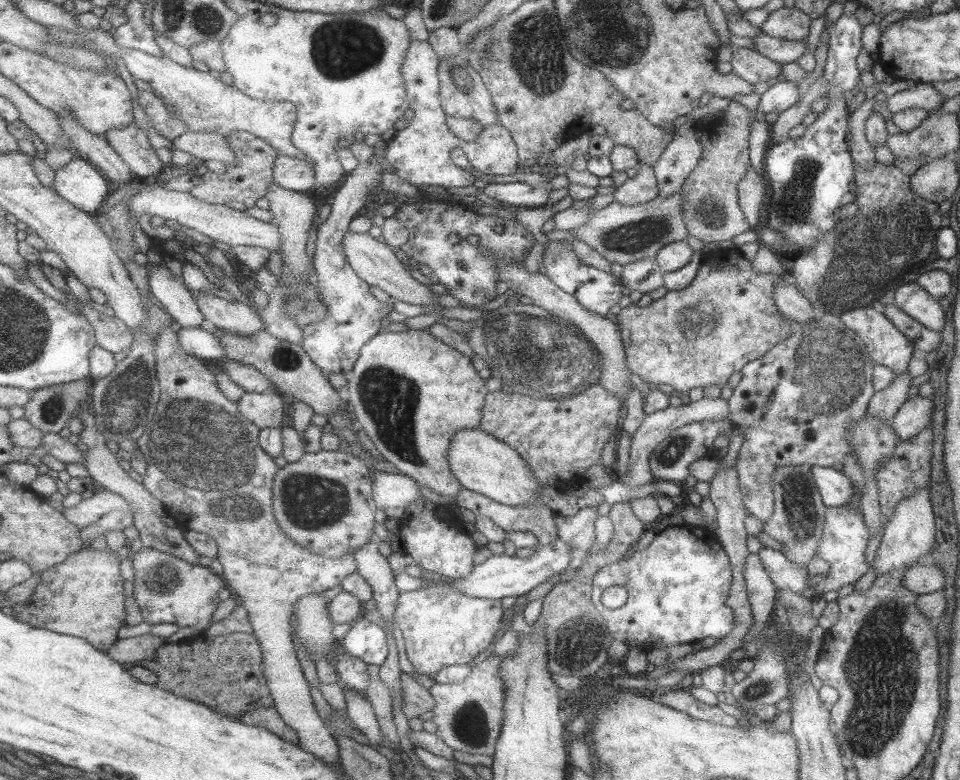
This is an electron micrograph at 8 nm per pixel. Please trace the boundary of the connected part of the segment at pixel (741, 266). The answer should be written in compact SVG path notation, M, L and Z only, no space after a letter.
M737 246L734 249L717 249L716 253L706 255L705 260L703 260L701 266L699 266L699 270L697 270L697 274L695 274L695 278L693 278L693 281L687 288L669 290L662 298L653 300L648 306L641 307L637 304L631 304L625 306L625 308L616 309L617 325L620 328L621 340L623 340L625 351L625 360L630 372L637 374L637 376L646 383L652 382L655 385L669 385L675 390L674 393L677 395L677 398L681 398L681 404L684 405L689 403L688 392L691 388L695 388L696 386L711 386L711 384L721 388L727 383L728 376L731 376L733 372L740 371L741 367L746 362L751 362L763 356L771 347L787 339L787 336L791 335L791 332L793 332L794 327L788 325L787 322L781 318L781 314L777 311L777 308L775 308L773 300L773 286L777 285L779 281L783 281L784 277L779 276L779 274L760 274L753 268L754 267L751 266L751 261L743 258Z

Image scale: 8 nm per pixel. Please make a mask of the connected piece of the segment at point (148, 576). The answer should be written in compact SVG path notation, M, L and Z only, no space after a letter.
M143 547L132 555L133 597L145 621L152 624L172 622L179 627L207 630L219 603L219 592L228 589L223 574L215 574L203 565L195 565L171 553Z

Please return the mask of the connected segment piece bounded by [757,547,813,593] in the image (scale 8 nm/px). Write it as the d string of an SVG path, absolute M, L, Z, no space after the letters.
M761 548L757 556L775 588L787 588L800 593L807 587L806 582L813 572L811 567L793 564L781 551L771 548Z

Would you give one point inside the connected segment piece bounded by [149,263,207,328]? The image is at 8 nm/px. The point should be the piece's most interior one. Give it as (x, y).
(177, 300)

